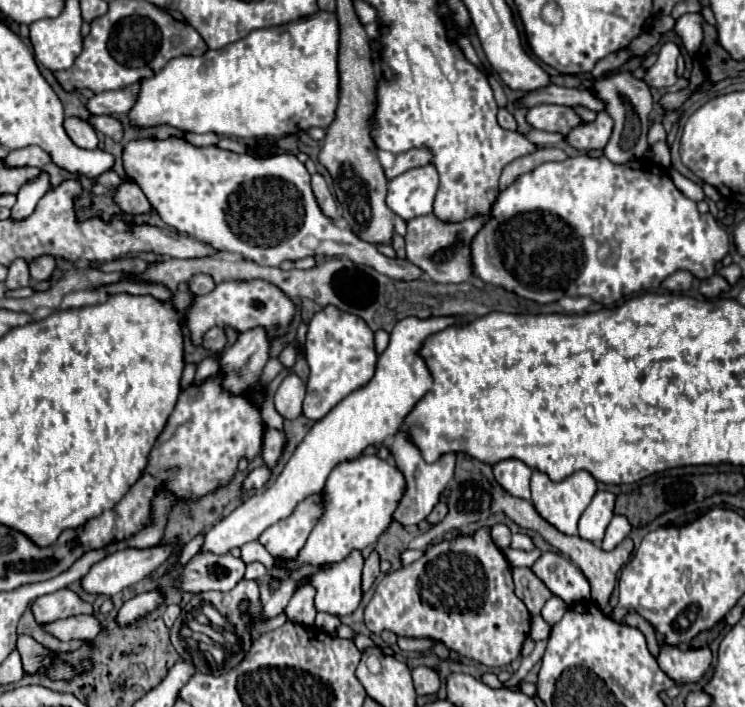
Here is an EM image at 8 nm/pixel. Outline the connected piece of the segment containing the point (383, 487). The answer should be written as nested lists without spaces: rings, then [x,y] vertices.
[[[358,455],[350,461],[338,463],[324,487],[326,501],[324,501],[324,515],[312,529],[304,549],[294,561],[286,561],[288,569],[298,569],[306,563],[320,565],[320,563],[338,563],[346,559],[354,549],[362,551],[378,541],[378,537],[390,527],[392,513],[398,507],[406,491],[406,479],[396,465],[380,459],[378,455]]]

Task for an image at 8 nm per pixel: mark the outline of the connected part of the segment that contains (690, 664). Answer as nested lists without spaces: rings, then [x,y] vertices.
[[[662,643],[660,655],[658,655],[658,665],[660,669],[676,683],[698,683],[704,673],[710,669],[712,663],[712,653],[710,649],[678,649]]]

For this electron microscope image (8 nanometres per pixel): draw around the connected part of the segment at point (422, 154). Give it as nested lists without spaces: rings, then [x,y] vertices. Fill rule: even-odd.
[[[410,149],[406,153],[400,153],[396,155],[396,161],[390,169],[386,169],[386,179],[394,179],[398,175],[402,175],[404,171],[408,169],[414,169],[414,167],[422,167],[422,165],[428,165],[432,161],[432,155],[428,149]]]

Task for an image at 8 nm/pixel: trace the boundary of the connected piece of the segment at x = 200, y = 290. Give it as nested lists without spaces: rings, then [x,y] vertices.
[[[194,275],[190,281],[188,281],[188,287],[190,287],[190,291],[192,293],[196,293],[196,295],[206,295],[206,293],[210,293],[214,287],[216,287],[216,283],[214,283],[214,279],[212,277],[206,277],[206,275]]]

